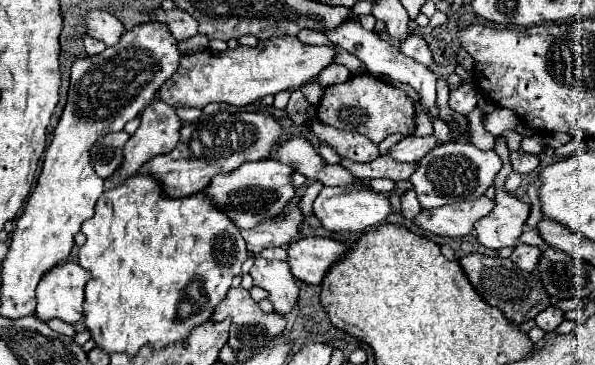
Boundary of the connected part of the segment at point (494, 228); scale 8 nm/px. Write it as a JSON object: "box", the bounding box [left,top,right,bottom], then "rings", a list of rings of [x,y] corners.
{"box":[475,164,531,250],"rings":[[[507,164],[507,166],[503,166],[503,170],[497,174],[497,178],[495,178],[495,202],[497,202],[497,206],[493,208],[491,214],[487,214],[485,218],[479,218],[479,220],[477,220],[477,226],[475,226],[475,230],[477,230],[477,240],[479,240],[483,246],[491,248],[491,250],[499,250],[499,248],[503,248],[503,246],[515,246],[515,244],[519,242],[519,236],[521,236],[521,232],[523,232],[523,226],[525,226],[525,222],[527,222],[527,218],[529,218],[529,210],[531,210],[529,204],[525,204],[525,202],[521,202],[519,198],[515,198],[515,196],[511,196],[509,192],[505,192],[503,182],[505,182],[505,178],[509,176],[509,172],[511,172],[511,166]]]}

